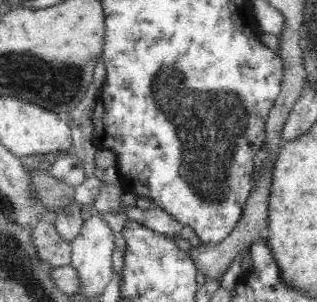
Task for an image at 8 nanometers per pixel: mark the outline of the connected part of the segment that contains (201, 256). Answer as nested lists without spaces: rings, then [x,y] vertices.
[[[274,165],[269,166],[265,170],[265,175],[249,195],[242,217],[225,240],[217,244],[209,244],[209,246],[193,247],[191,251],[187,251],[190,255],[189,257],[195,261],[198,272],[205,275],[205,280],[217,280],[221,282],[223,274],[227,272],[227,268],[231,266],[233,259],[242,251],[249,250],[254,245],[255,239],[261,237],[267,230],[267,220],[269,220],[269,194],[271,194],[273,172]]]

